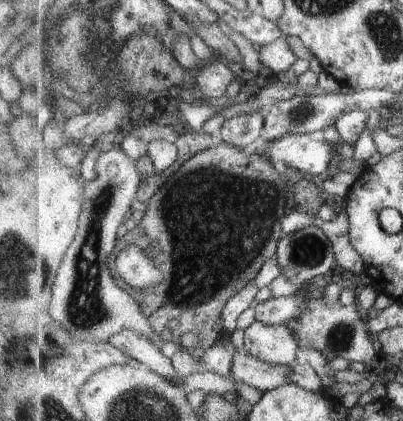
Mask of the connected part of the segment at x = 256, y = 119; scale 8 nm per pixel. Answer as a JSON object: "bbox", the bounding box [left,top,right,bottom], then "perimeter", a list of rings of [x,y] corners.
{"bbox":[217,111,265,149],"perimeter":[[[255,111],[250,115],[239,115],[226,119],[217,140],[239,147],[239,149],[249,147],[249,144],[253,143],[257,137],[262,137],[265,112]]]}

